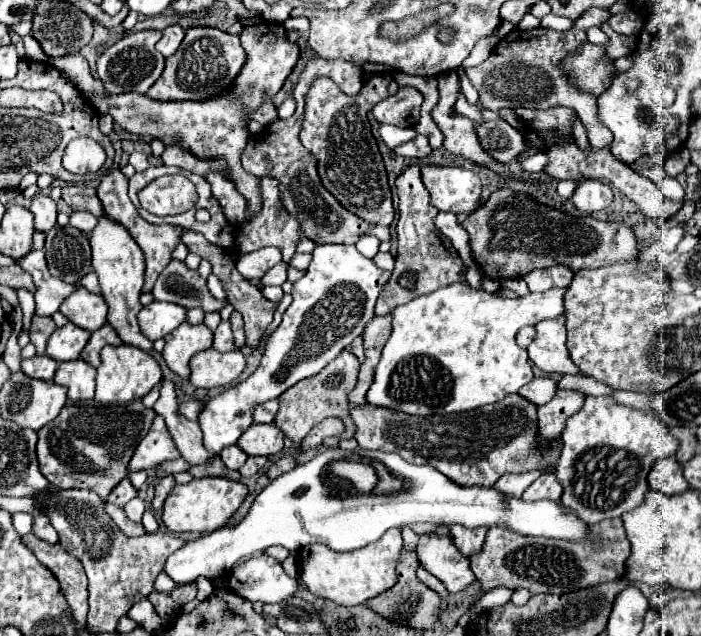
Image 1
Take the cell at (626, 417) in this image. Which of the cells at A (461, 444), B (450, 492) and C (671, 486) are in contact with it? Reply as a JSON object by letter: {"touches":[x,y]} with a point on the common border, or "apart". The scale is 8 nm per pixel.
{"A":{"touches":[560,451]},"B":{"touches":[573,512]},"C":{"touches":[649,473]}}

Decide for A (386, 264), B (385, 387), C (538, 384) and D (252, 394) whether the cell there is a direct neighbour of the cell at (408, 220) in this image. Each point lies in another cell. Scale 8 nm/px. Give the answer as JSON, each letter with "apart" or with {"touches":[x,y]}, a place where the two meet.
{"A":{"touches":[394,265]},"B":{"touches":[427,294]},"C":"apart","D":{"touches":[379,294]}}

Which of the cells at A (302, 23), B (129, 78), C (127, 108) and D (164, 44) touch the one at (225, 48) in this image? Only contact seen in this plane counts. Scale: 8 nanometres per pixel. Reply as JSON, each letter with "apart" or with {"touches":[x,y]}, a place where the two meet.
{"A":"apart","B":{"touches":[159,77]},"C":{"touches":[213,98]},"D":{"touches":[177,49]}}

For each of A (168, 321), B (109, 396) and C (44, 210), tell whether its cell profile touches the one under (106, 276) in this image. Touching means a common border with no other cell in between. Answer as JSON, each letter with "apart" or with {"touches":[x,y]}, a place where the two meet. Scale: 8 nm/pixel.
{"A":{"touches":[140,328]},"B":{"touches":[138,347]},"C":"apart"}

